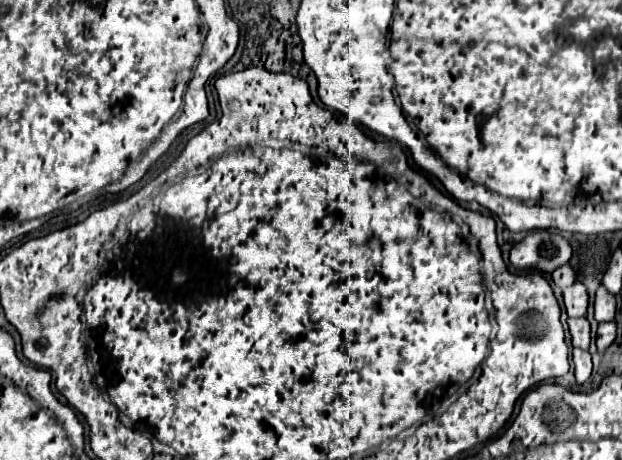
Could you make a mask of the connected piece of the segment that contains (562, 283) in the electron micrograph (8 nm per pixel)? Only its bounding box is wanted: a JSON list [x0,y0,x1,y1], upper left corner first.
[552,264,576,288]

